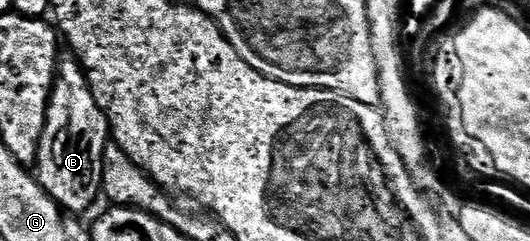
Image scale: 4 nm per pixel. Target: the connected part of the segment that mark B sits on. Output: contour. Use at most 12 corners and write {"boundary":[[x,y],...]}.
{"boundary":[[64,56],[34,163],[61,210],[101,197],[108,117]]}

